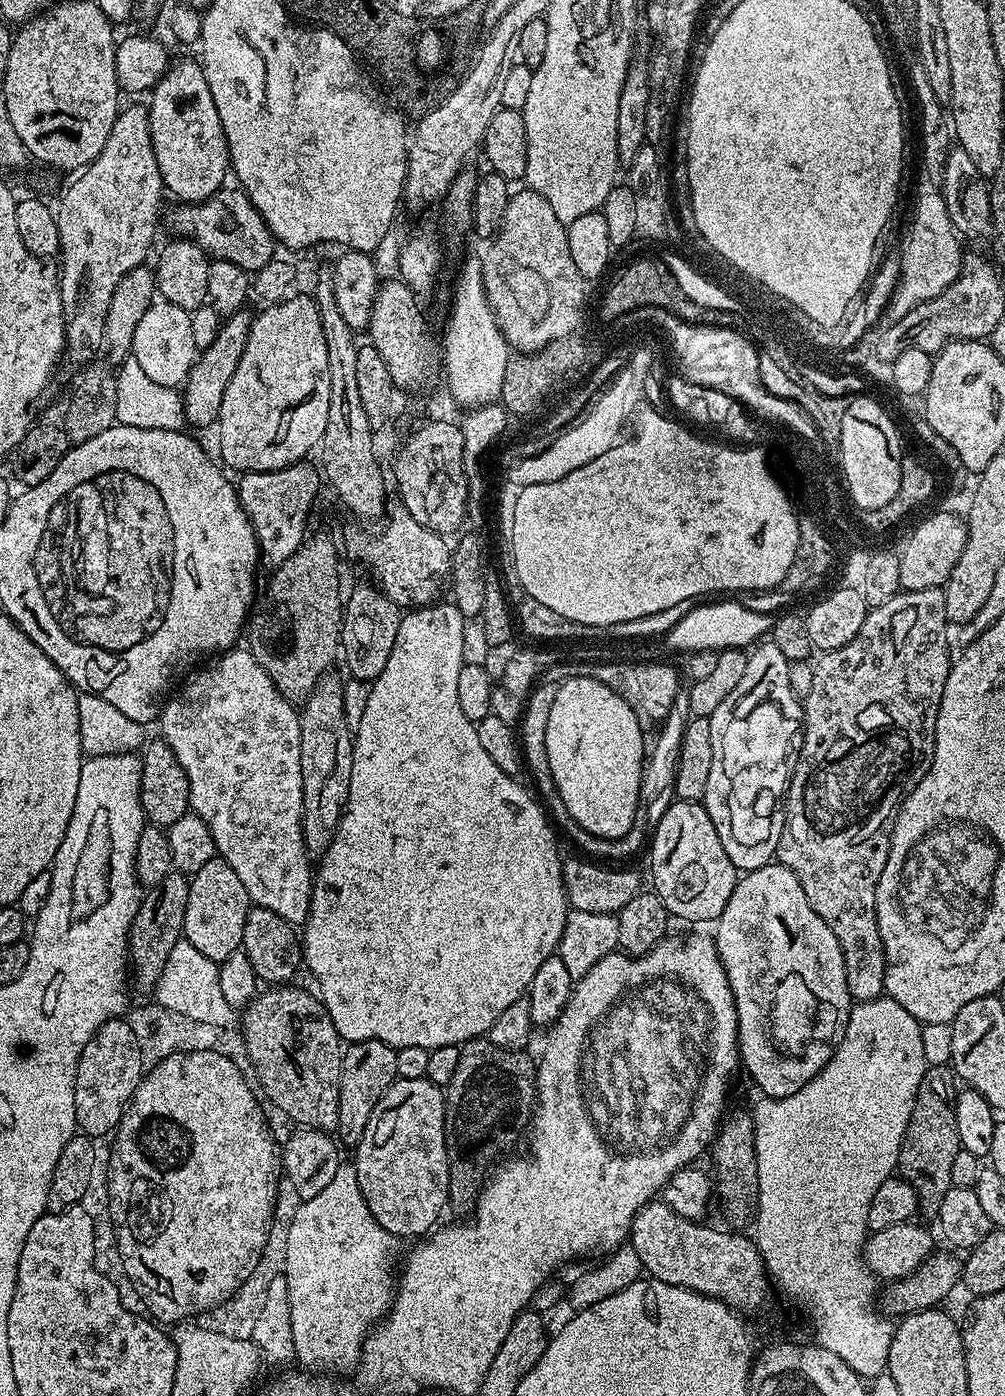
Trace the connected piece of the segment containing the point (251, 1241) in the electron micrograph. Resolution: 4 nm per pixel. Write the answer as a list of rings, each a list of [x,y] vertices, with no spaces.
[[[194,1052],[175,1054],[173,1060],[164,1064],[164,1068],[157,1068],[152,1075],[150,1086],[144,1086],[134,1098],[132,1112],[126,1113],[122,1139],[116,1143],[116,1161],[108,1168],[110,1210],[112,1211],[112,1225],[116,1228],[118,1250],[122,1254],[122,1262],[126,1266],[126,1274],[132,1279],[136,1293],[144,1301],[145,1309],[161,1325],[177,1322],[188,1322],[197,1318],[201,1309],[210,1302],[225,1300],[228,1292],[236,1288],[236,1283],[251,1270],[254,1254],[260,1253],[262,1230],[268,1228],[268,1211],[270,1211],[270,1197],[268,1197],[268,1154],[264,1152],[264,1140],[268,1140],[268,1133],[263,1131],[260,1112],[252,1105],[252,1100],[246,1098],[243,1082],[238,1082],[240,1075],[236,1068],[229,1066],[230,1058],[214,1052]]]

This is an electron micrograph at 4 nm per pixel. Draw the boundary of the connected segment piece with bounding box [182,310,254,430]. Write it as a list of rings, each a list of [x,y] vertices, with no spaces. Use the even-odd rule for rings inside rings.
[[[241,310],[229,315],[220,325],[218,338],[202,354],[196,358],[187,380],[182,385],[184,398],[184,419],[196,430],[207,429],[215,425],[220,418],[222,394],[226,394],[226,386],[230,386],[230,378],[234,378],[234,370],[238,370],[238,361],[242,358],[242,350],[246,350],[246,338],[252,329],[253,313]]]

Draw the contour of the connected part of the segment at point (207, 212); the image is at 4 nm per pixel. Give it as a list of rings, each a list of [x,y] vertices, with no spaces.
[[[224,186],[208,200],[200,203],[177,203],[172,213],[167,213],[166,224],[176,238],[193,240],[212,260],[225,260],[244,272],[255,274],[276,255],[278,241],[266,226],[262,214],[250,202],[239,186]]]

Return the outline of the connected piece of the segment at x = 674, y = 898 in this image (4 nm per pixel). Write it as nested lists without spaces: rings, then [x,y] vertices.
[[[676,800],[665,810],[660,816],[660,821],[655,821],[654,831],[650,836],[650,848],[652,844],[652,884],[655,894],[658,898],[662,898],[662,902],[666,906],[669,917],[680,920],[708,920],[715,922],[722,914],[722,910],[726,910],[726,902],[730,902],[730,894],[734,894],[734,886],[738,879],[738,870],[730,862],[730,858],[726,854],[726,850],[722,850],[722,838],[718,838],[718,830],[714,830],[714,822],[710,822],[710,814],[704,808],[703,803],[693,802],[690,800]]]

